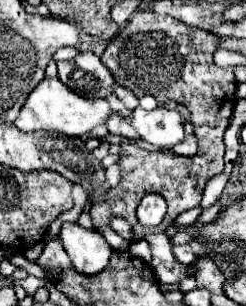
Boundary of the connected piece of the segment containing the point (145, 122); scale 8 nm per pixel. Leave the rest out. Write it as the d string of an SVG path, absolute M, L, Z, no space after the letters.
M137 107L133 111L131 125L141 139L149 141L159 149L171 149L185 137L181 125L181 113L175 109L169 111L165 107L157 107L153 111L145 111Z

